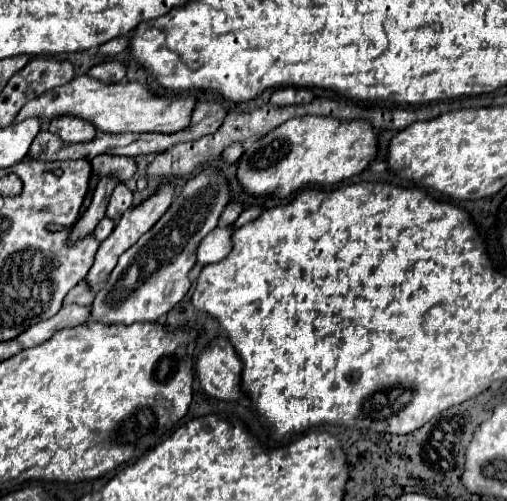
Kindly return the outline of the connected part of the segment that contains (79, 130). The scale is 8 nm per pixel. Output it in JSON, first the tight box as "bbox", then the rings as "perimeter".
{"bbox":[49,118,95,142],"perimeter":[[[53,118],[53,122],[49,122],[49,132],[57,134],[59,138],[63,138],[65,142],[89,142],[95,136],[95,128],[89,126],[89,122],[81,122],[81,118]]]}

